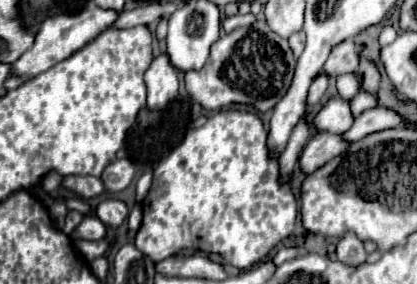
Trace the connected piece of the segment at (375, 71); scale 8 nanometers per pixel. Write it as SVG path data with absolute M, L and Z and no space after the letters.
M363 46L358 48L359 52L359 74L362 79L364 90L374 95L379 88L381 75L379 72L380 63L377 64L366 60L362 56Z

